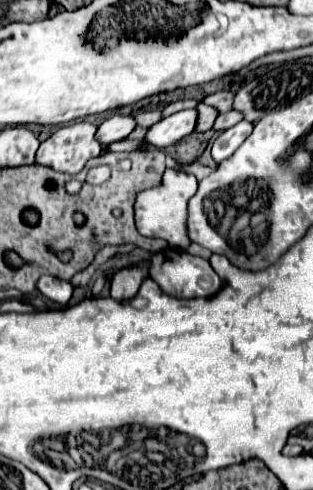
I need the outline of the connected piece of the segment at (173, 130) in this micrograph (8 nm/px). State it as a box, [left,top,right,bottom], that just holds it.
[145,110,197,148]

